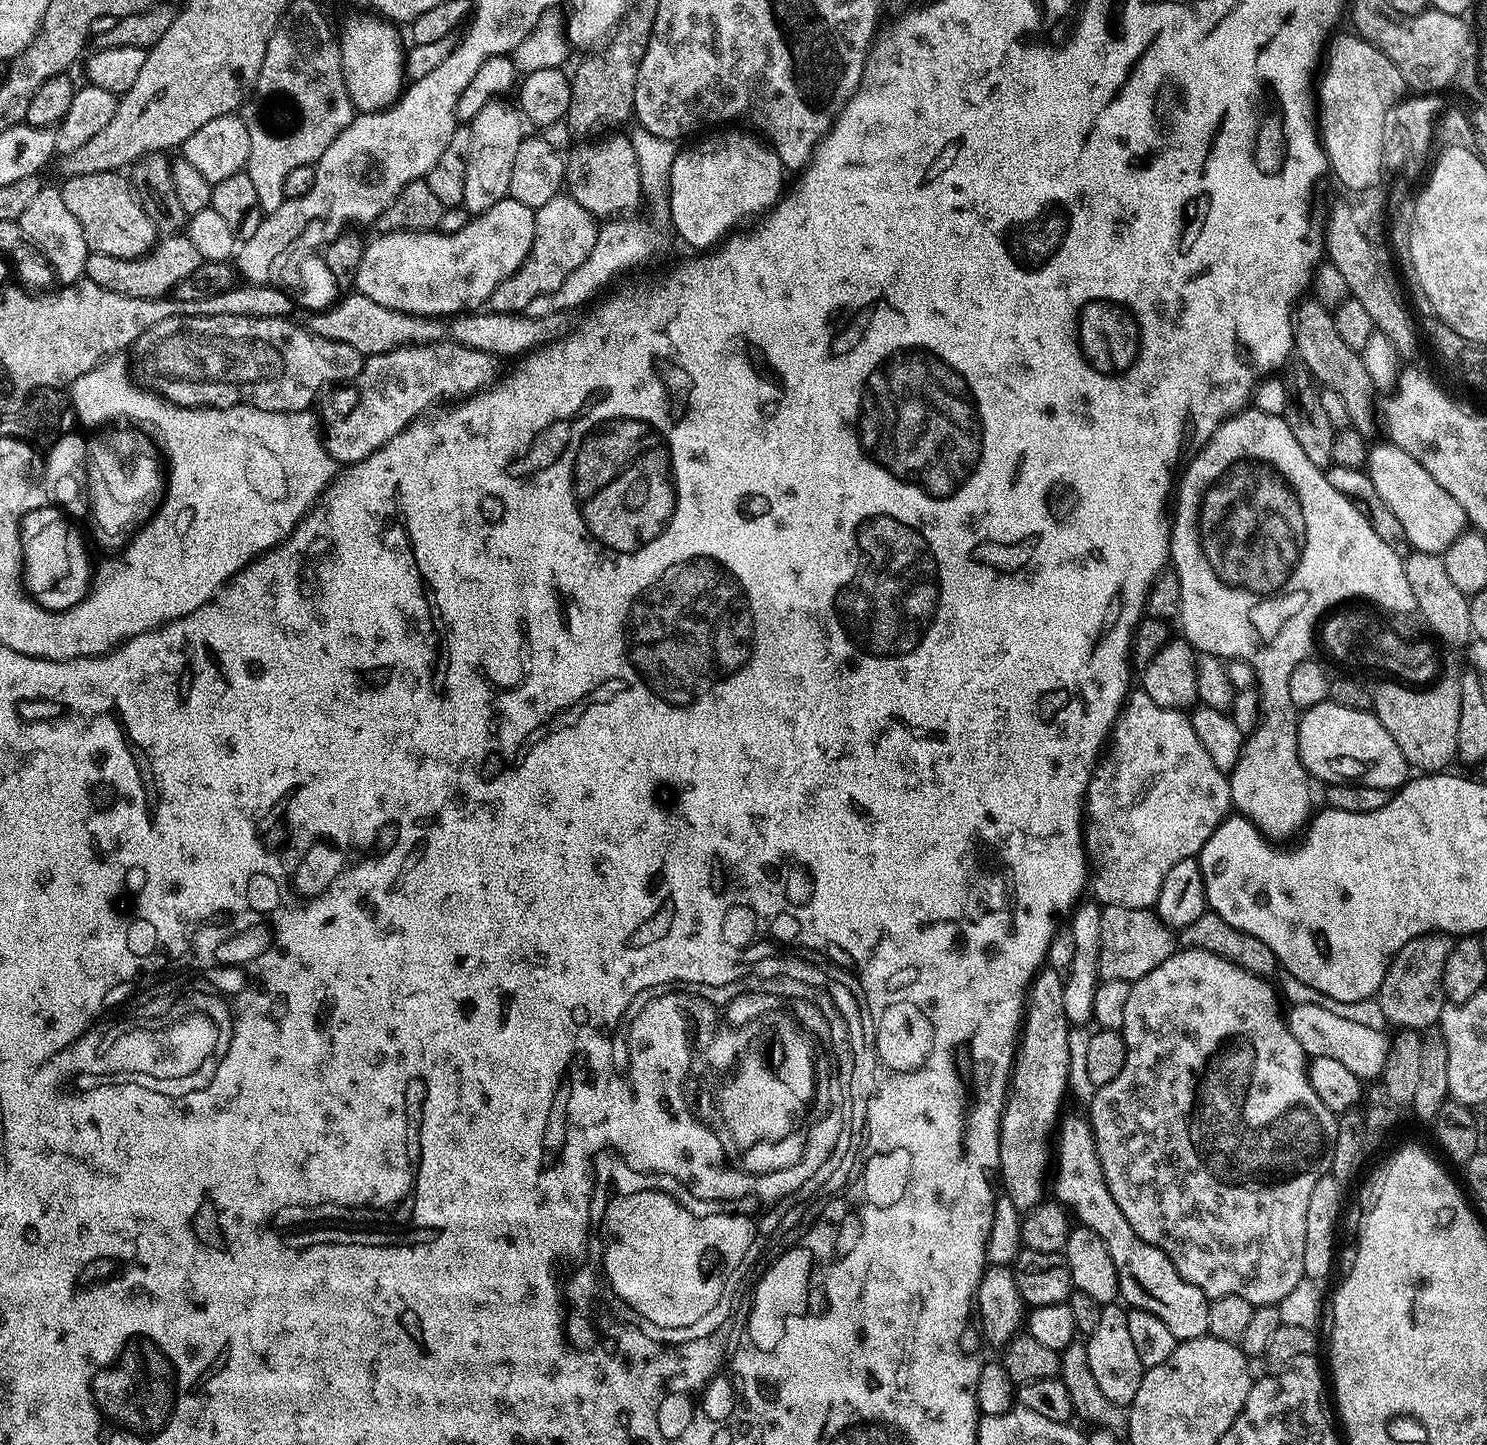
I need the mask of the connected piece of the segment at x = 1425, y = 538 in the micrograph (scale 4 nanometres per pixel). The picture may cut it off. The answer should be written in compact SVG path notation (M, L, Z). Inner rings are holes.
M1383 442L1384 444L1373 443L1368 450L1368 462L1366 471L1370 482L1374 482L1374 490L1382 497L1382 502L1394 510L1398 522L1402 522L1404 539L1417 552L1434 552L1443 554L1454 542L1454 538L1465 531L1466 517L1462 506L1406 454L1397 444Z

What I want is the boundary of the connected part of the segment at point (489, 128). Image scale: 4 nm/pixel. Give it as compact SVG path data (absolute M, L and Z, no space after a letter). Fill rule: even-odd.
M497 98L486 102L486 106L482 106L482 110L478 110L478 114L467 125L470 130L470 154L466 162L463 207L472 214L490 210L494 202L508 196L510 174L514 174L514 157L518 155L518 146L522 146L526 138L526 121L520 115L519 107L506 101Z

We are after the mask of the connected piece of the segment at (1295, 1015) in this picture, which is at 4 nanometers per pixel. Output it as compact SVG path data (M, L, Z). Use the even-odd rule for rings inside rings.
M1293 1004L1286 1012L1286 1023L1290 1034L1302 1046L1305 1057L1321 1056L1334 1058L1342 1062L1346 1070L1352 1071L1361 1082L1368 1082L1381 1075L1386 1066L1390 1036L1387 1031L1370 1030L1369 1027L1359 1023L1350 1022L1349 1019L1338 1018L1330 1014L1330 1010L1314 1004Z

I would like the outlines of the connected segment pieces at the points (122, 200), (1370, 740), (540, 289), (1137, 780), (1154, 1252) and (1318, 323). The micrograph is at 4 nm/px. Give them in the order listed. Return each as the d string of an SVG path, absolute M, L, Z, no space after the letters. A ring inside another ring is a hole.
M120 172L102 174L82 174L70 176L59 185L62 199L78 226L82 226L82 235L86 238L89 253L110 254L114 258L136 260L144 256L158 242L158 233L154 222L142 210L132 181Z
M1327 699L1299 713L1297 754L1309 777L1324 780L1325 785L1347 782L1399 790L1410 779L1410 765L1398 750L1398 742L1371 711L1349 710Z
M561 194L550 198L546 206L535 209L534 218L534 242L528 255L528 260L522 262L522 266L494 294L490 294L486 305L490 312L514 312L523 313L536 299L547 298L551 292L558 290L586 258L590 258L590 250L594 250L598 222L578 202L567 194Z
M1143 690L1129 691L1124 708L1116 719L1116 727L1110 733L1110 743L1103 755L1100 756L1096 769L1092 772L1088 783L1088 795L1084 797L1082 839L1090 873L1090 892L1092 890L1093 894L1097 896L1093 897L1104 906L1113 904L1127 908L1151 909L1162 890L1162 882L1166 878L1166 874L1170 874L1174 862L1182 862L1182 858L1190 858L1191 856L1199 857L1202 846L1206 846L1210 834L1214 834L1214 830L1229 816L1231 808L1232 795L1228 785L1228 776L1222 770L1218 770L1218 766L1214 766L1214 762L1210 759L1210 754L1206 754L1202 742L1198 742L1198 734L1194 734L1191 719L1179 708L1158 706L1154 702L1154 698L1147 696Z
M1083 1115L1067 1116L1059 1121L1054 1136L1054 1175L1050 1180L1050 1192L1056 1195L1053 1196L1055 1203L1067 1209L1083 1227L1092 1228L1094 1234L1106 1242L1106 1250L1110 1250L1110 1259L1114 1261L1114 1270L1118 1274L1120 1300L1129 1309L1141 1308L1154 1314L1154 1318L1159 1318L1178 1342L1207 1336L1208 1297L1198 1290L1198 1286L1186 1282L1186 1278L1178 1274L1174 1262L1170 1262L1162 1250L1142 1242L1142 1238L1134 1234L1130 1217L1122 1214L1118 1202L1110 1198L1098 1162L1091 1123Z
M1315 298L1301 299L1295 305L1291 326L1294 352L1297 357L1300 355L1299 363L1307 368L1317 385L1334 390L1334 394L1342 398L1342 403L1346 405L1349 425L1357 428L1366 438L1371 437L1371 432L1378 428L1378 408L1377 405L1376 408L1372 405L1372 382L1366 374L1359 351L1346 346L1346 342L1342 342L1339 337L1332 312Z

